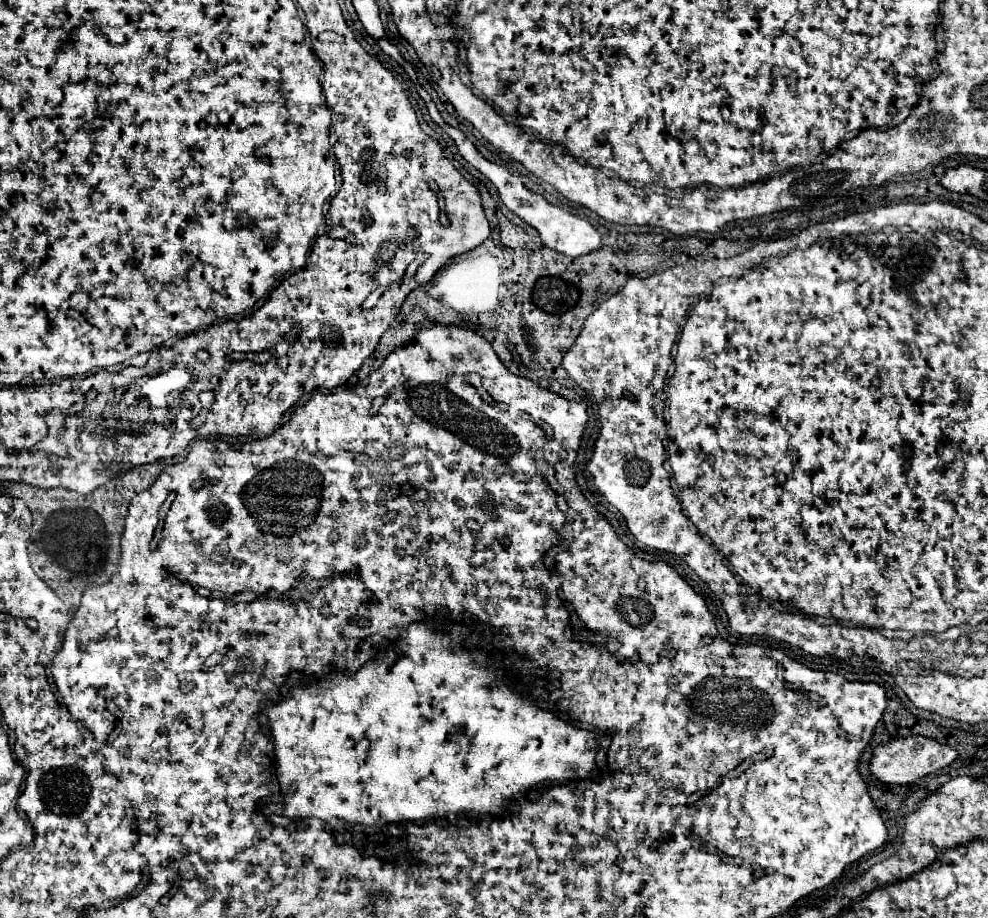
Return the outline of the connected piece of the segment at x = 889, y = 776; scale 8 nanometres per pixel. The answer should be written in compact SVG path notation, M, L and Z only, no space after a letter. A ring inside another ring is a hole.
M911 736L911 738L897 738L897 740L891 740L889 744L877 746L869 768L871 768L873 776L885 784L907 786L927 774L933 774L933 772L949 766L955 758L957 758L957 750L953 750L951 746L943 746L931 738Z

